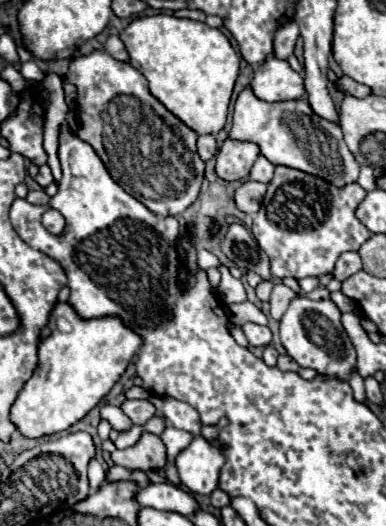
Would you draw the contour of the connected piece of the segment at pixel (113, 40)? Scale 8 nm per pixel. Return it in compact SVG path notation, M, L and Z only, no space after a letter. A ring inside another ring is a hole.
M108 36L108 40L104 42L104 50L116 60L124 60L124 62L128 60L128 52L126 52L126 48L118 36Z

